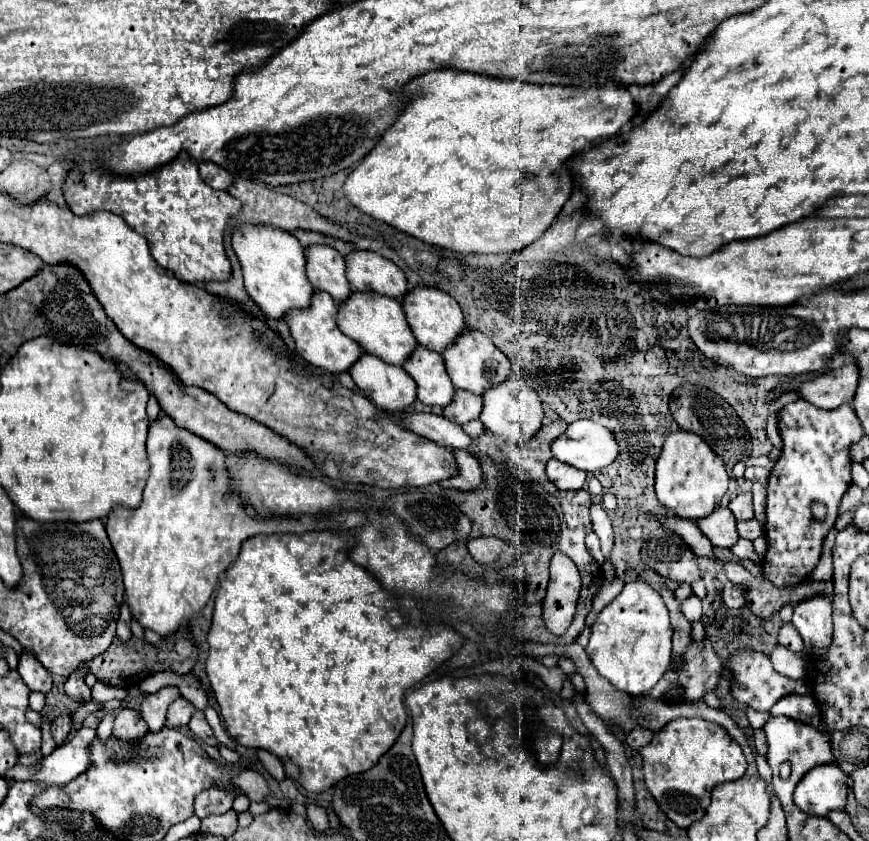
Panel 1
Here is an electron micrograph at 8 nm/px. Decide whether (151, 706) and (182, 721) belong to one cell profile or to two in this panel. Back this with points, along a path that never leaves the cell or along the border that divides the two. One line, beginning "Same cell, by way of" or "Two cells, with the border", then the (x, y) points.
Two cells, with the border (165, 726), (169, 706), (174, 701), (176, 701), (178, 697), (181, 697), (182, 695)

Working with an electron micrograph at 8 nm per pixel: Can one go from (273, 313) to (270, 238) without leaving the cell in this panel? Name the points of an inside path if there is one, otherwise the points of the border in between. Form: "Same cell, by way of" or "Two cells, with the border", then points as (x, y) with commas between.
Same cell, by way of (273, 275)

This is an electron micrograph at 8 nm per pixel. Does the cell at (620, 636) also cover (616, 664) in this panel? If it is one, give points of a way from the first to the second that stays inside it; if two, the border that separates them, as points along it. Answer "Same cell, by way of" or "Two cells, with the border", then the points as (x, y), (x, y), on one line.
Same cell, by way of (609, 640), (611, 661)

